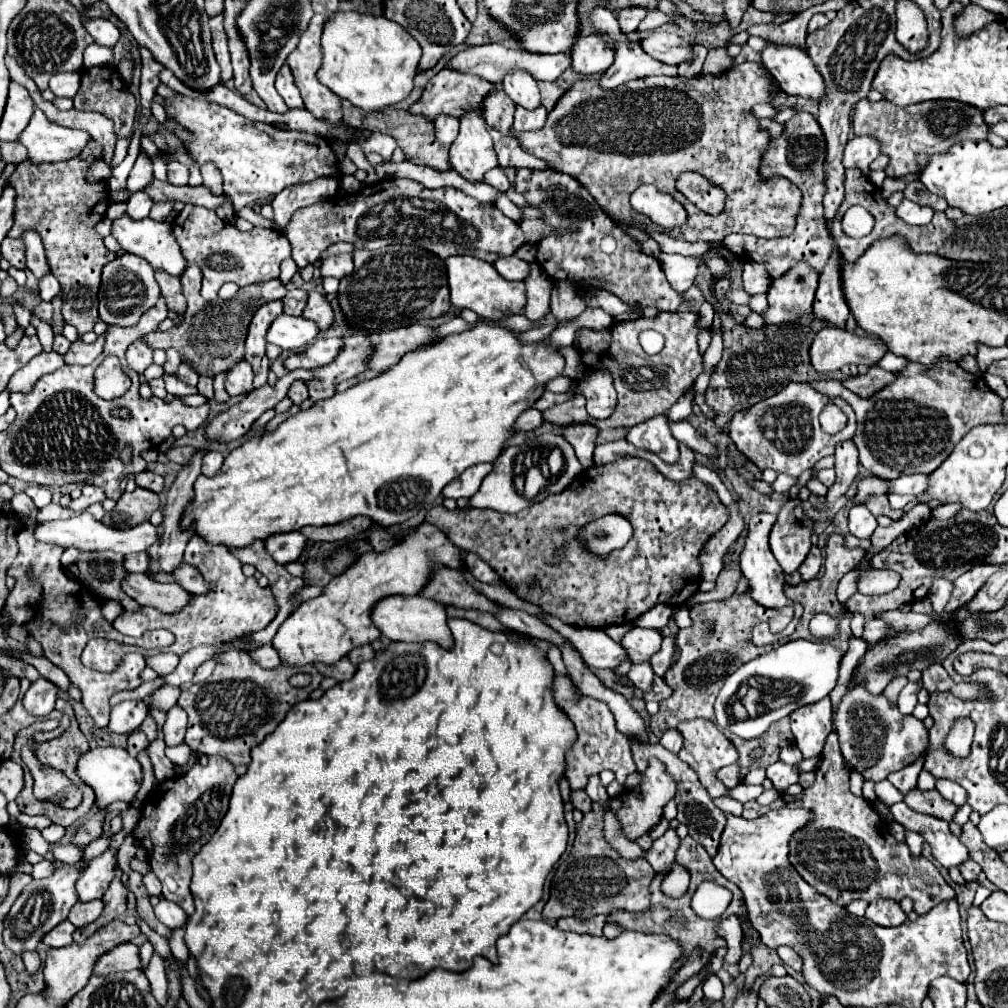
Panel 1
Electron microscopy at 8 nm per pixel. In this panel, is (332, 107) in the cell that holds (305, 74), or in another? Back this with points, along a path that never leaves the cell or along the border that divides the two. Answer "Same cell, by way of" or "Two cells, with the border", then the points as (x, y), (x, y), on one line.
Same cell, by way of (323, 105)

